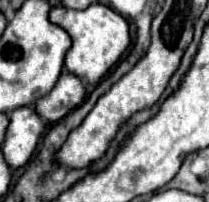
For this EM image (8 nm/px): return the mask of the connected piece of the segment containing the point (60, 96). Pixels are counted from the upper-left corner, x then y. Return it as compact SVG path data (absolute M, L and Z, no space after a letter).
M63 71L51 93L35 103L35 111L37 115L41 115L41 119L55 123L63 119L69 111L79 107L83 99L85 99L85 87L81 79L69 71Z

